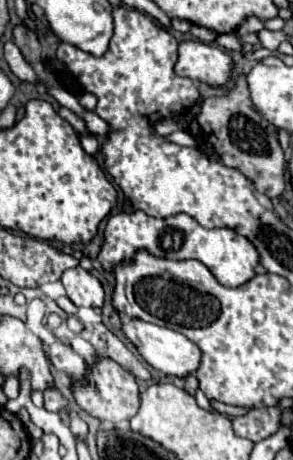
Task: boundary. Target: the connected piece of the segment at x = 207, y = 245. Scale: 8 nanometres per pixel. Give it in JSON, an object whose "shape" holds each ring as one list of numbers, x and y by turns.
{"shape":[[134,210,130,214,120,212,108,218,104,230,104,244,100,254,96,256,96,262,100,264,102,270,114,272,118,264,132,262,134,254,140,248,144,248,152,256,168,260,200,260,214,274,214,278,226,288,236,288,248,282,254,276,254,268,258,266,260,260,256,248,252,248,252,244,248,244,244,236,232,232,230,228,206,230,188,214,176,214,170,218,152,218,142,210]]}

